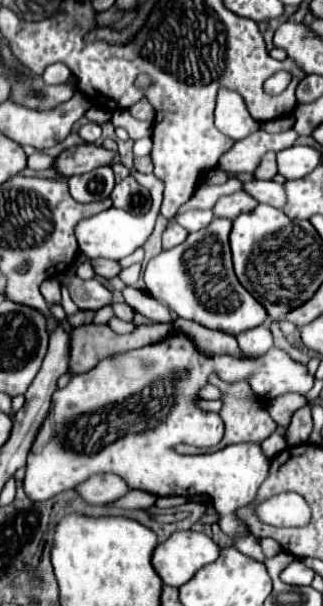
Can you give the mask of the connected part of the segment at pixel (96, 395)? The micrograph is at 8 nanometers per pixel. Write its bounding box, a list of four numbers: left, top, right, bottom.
[24,331,270,537]

